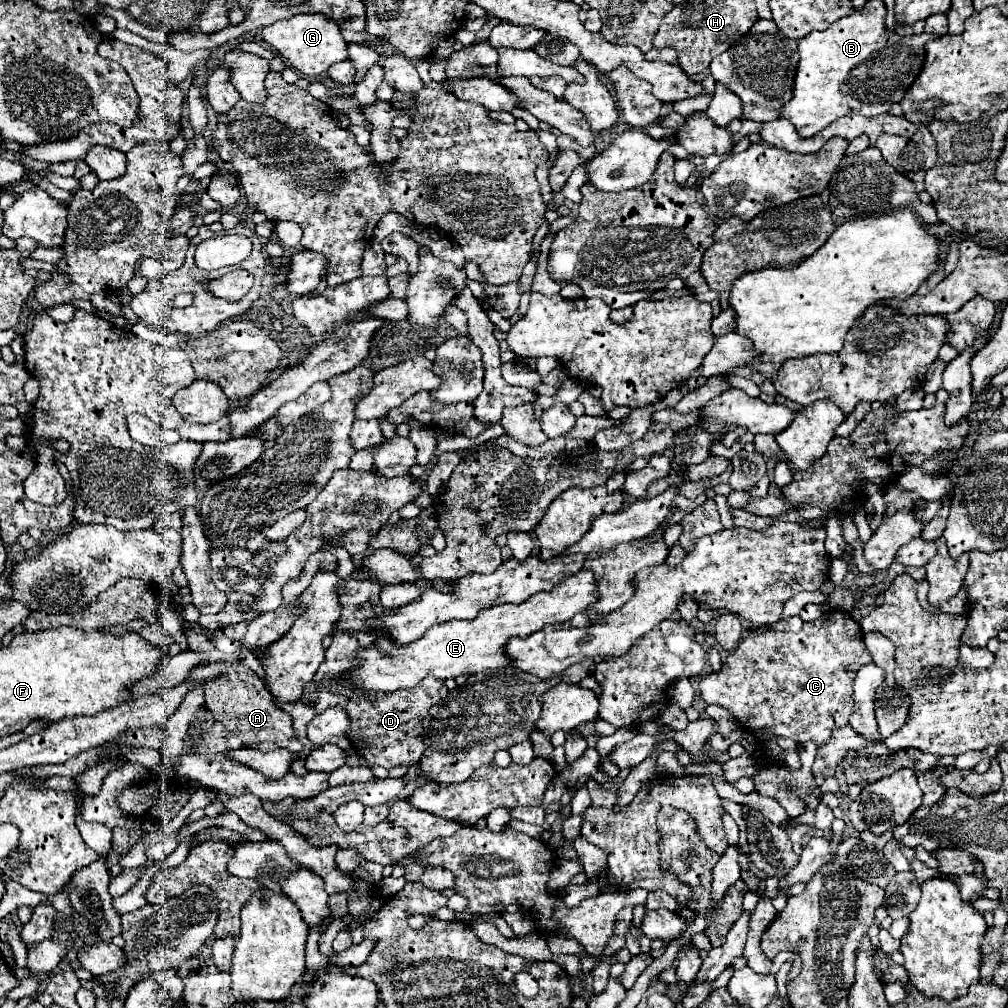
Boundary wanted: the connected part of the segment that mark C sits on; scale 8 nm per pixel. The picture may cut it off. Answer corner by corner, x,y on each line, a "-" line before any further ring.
839,610
825,614
829,616
821,616
815,622
805,622
799,632
767,630
743,638
739,646
725,658
721,672
711,672
699,682
701,698
707,704
727,708
739,720
741,728
755,734
757,756
765,760
777,760
777,764
785,764
785,750
777,744
777,738
791,738
797,744
813,740
817,746
823,746
831,740
833,730
849,724
853,714
853,680
857,670
871,662
871,656
865,650
861,626
849,614

